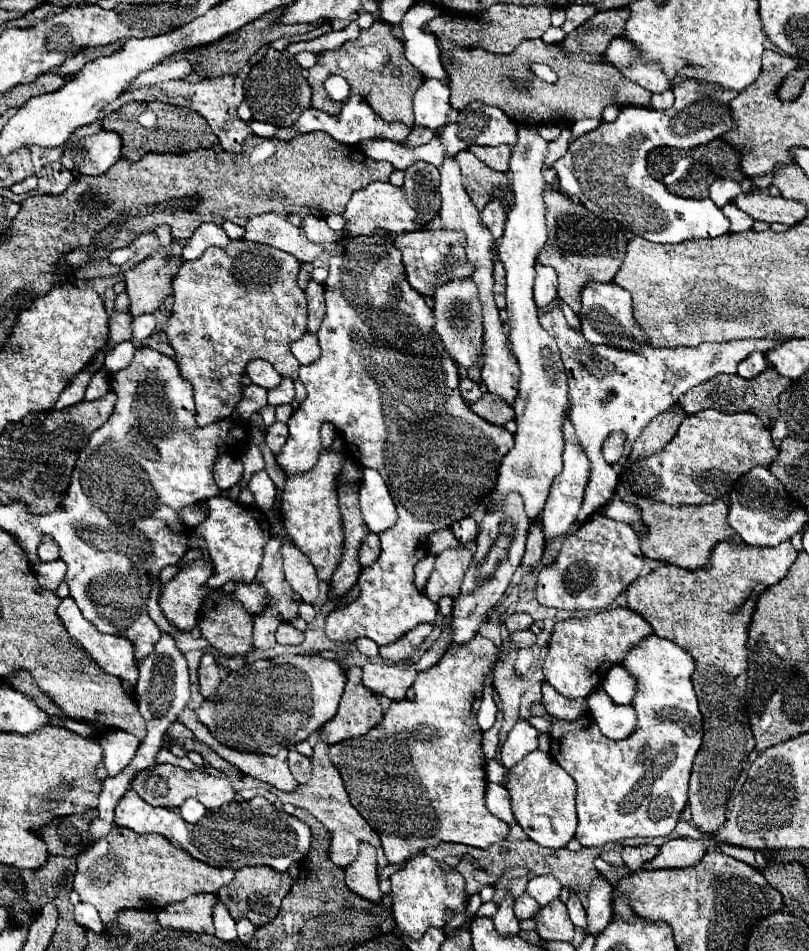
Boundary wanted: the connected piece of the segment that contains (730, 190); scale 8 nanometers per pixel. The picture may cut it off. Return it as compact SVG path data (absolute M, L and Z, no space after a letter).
M716 180L712 186L710 186L710 200L722 208L726 206L734 196L742 194L744 190L740 188L738 182L732 182L732 180Z

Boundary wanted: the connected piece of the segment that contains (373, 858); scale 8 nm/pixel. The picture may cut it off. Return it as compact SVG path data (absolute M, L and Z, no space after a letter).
M360 844L360 854L358 858L346 866L346 884L348 888L362 896L368 898L370 902L378 902L382 900L382 892L380 892L380 880L378 880L378 856L376 856L376 848L370 844Z

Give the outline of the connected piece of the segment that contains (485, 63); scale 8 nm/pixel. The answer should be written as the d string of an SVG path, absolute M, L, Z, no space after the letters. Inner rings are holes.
M628 8L596 12L576 32L568 34L562 44L544 44L542 40L524 40L512 54L492 54L492 52L486 52L482 48L452 48L452 50L444 52L442 62L444 62L444 68L448 72L448 88L452 92L452 98L450 98L452 108L456 112L462 112L462 108L468 106L470 102L484 102L490 106L498 106L518 126L532 122L532 126L536 126L536 128L546 124L546 122L574 124L574 122L584 120L584 118L602 120L602 112L606 106L624 108L628 104L634 104L634 106L642 106L642 108L652 108L652 104L650 104L652 94L648 90L642 90L642 86L638 86L636 82L622 78L622 72L616 66L610 66L610 62L606 62L606 58L602 58L602 50L606 50L606 46L610 46L610 42L618 34L622 34L622 26L626 26L626 18L630 18ZM534 62L550 66L558 76L556 84L544 84L538 78L530 78L532 76L530 64L534 64ZM520 80L528 82L528 86L526 88L516 86L516 82L520 82Z

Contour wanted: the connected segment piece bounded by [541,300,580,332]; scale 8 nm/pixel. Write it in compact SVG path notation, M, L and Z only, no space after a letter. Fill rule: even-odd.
M554 300L551 302L546 308L541 309L542 312L548 312L552 310L553 306L559 306L564 312L566 320L568 324L576 331L580 332L580 318L578 315L574 314L571 308L565 304L564 302L560 302L560 300Z

